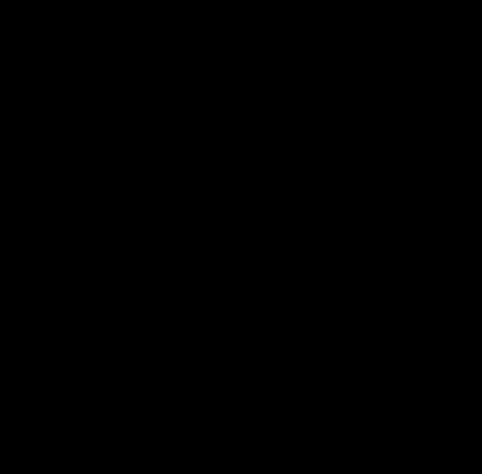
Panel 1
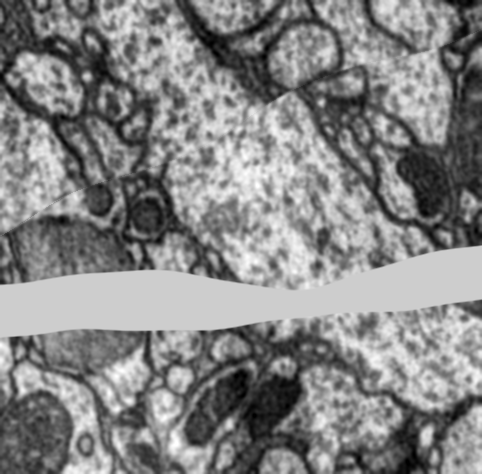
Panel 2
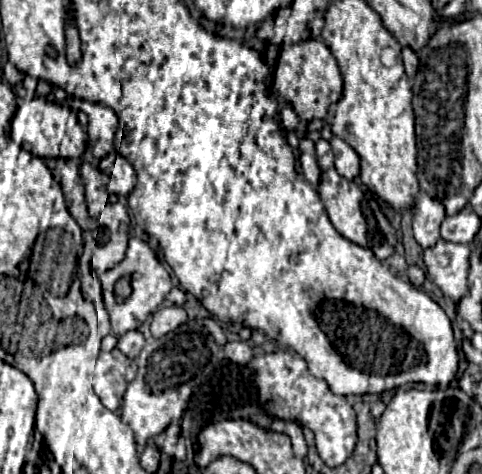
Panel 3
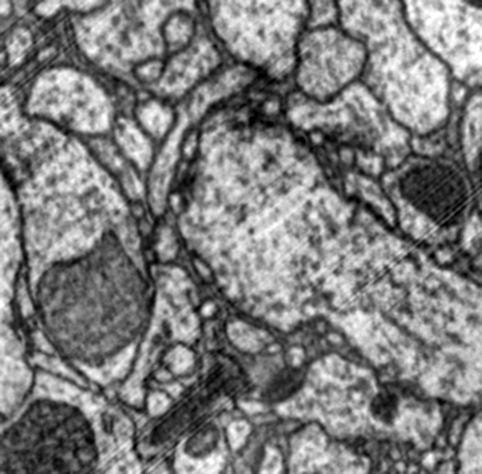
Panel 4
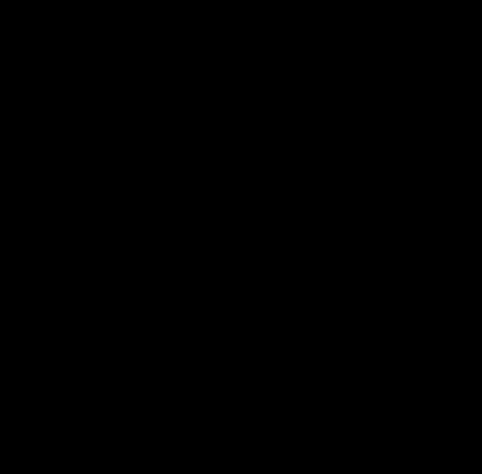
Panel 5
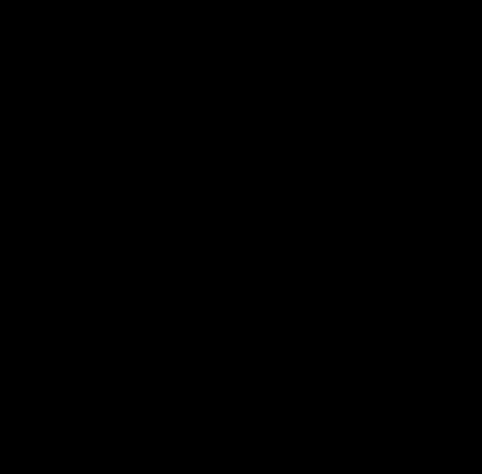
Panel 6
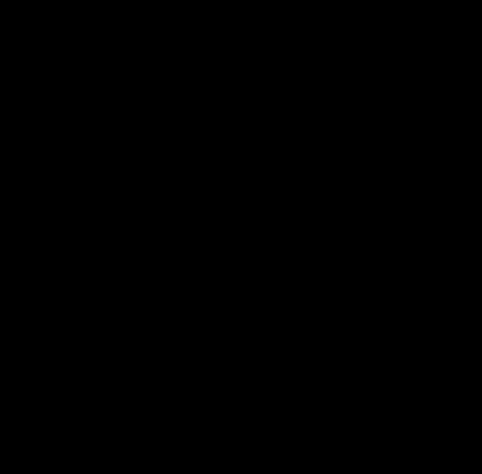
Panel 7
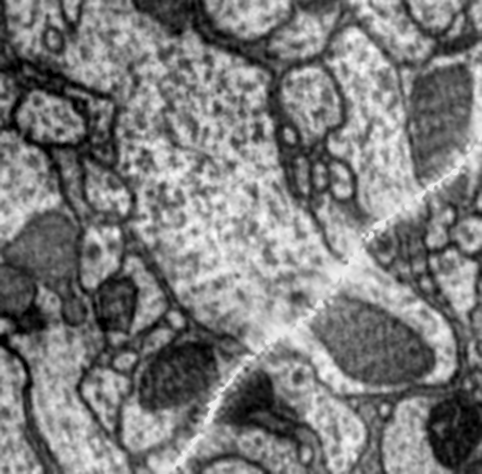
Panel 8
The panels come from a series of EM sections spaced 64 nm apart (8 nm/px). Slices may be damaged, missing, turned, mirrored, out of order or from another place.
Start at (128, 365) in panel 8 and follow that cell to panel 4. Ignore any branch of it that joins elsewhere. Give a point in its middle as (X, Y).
(180, 359)

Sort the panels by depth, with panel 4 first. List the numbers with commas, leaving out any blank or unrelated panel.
4, 2, 3, 8

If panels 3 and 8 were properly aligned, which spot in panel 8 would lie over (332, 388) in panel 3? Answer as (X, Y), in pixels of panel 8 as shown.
(338, 393)

